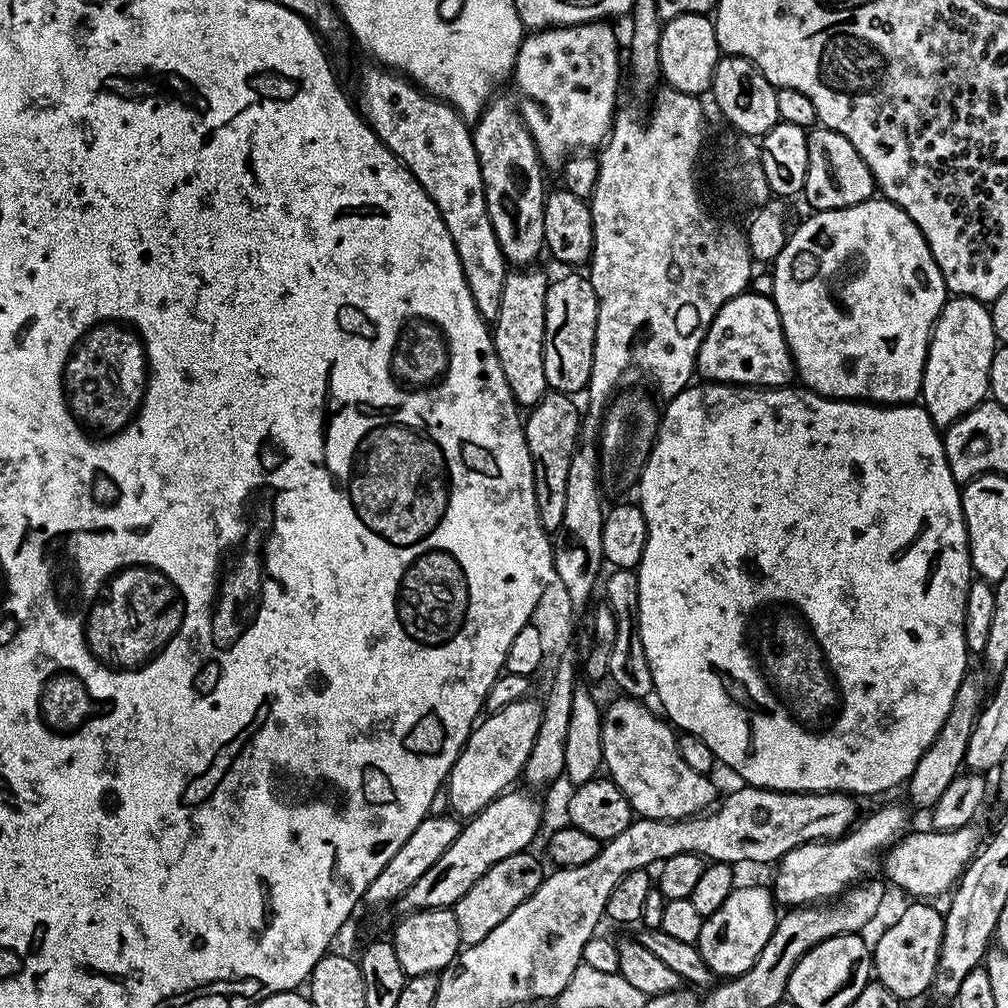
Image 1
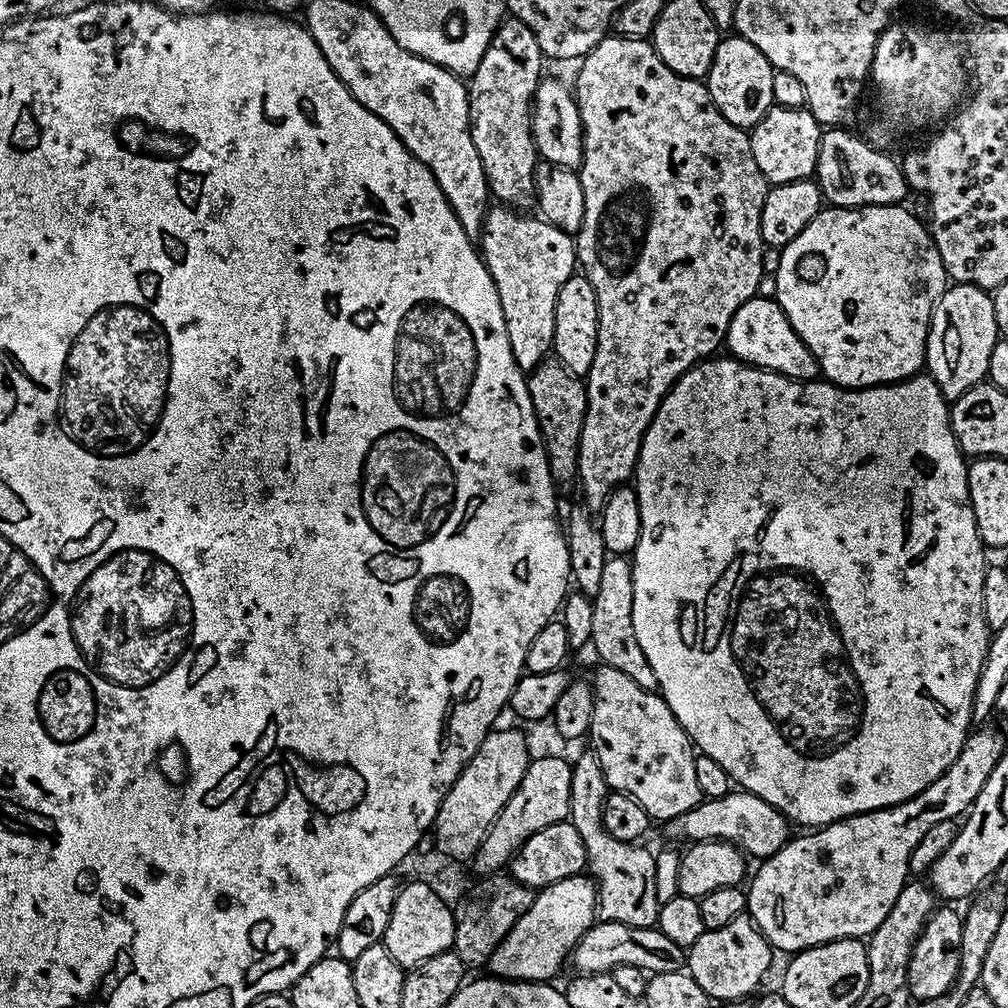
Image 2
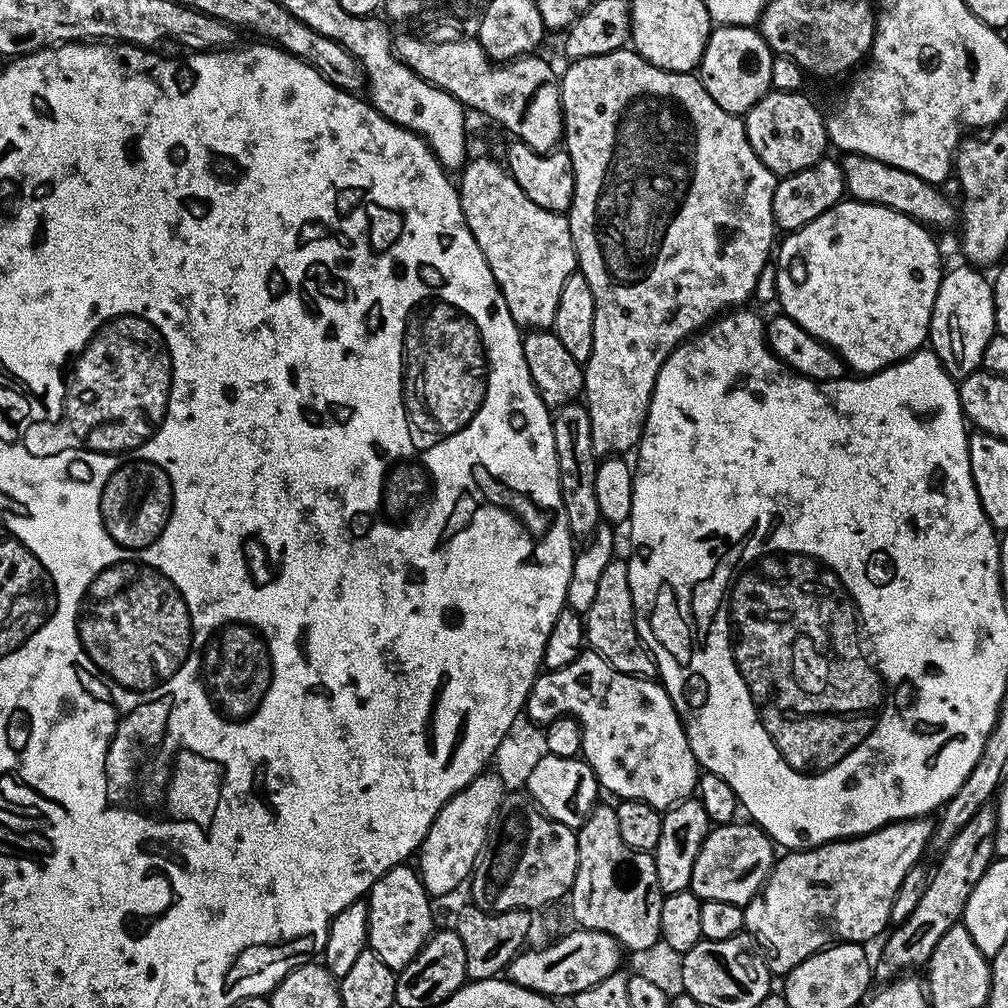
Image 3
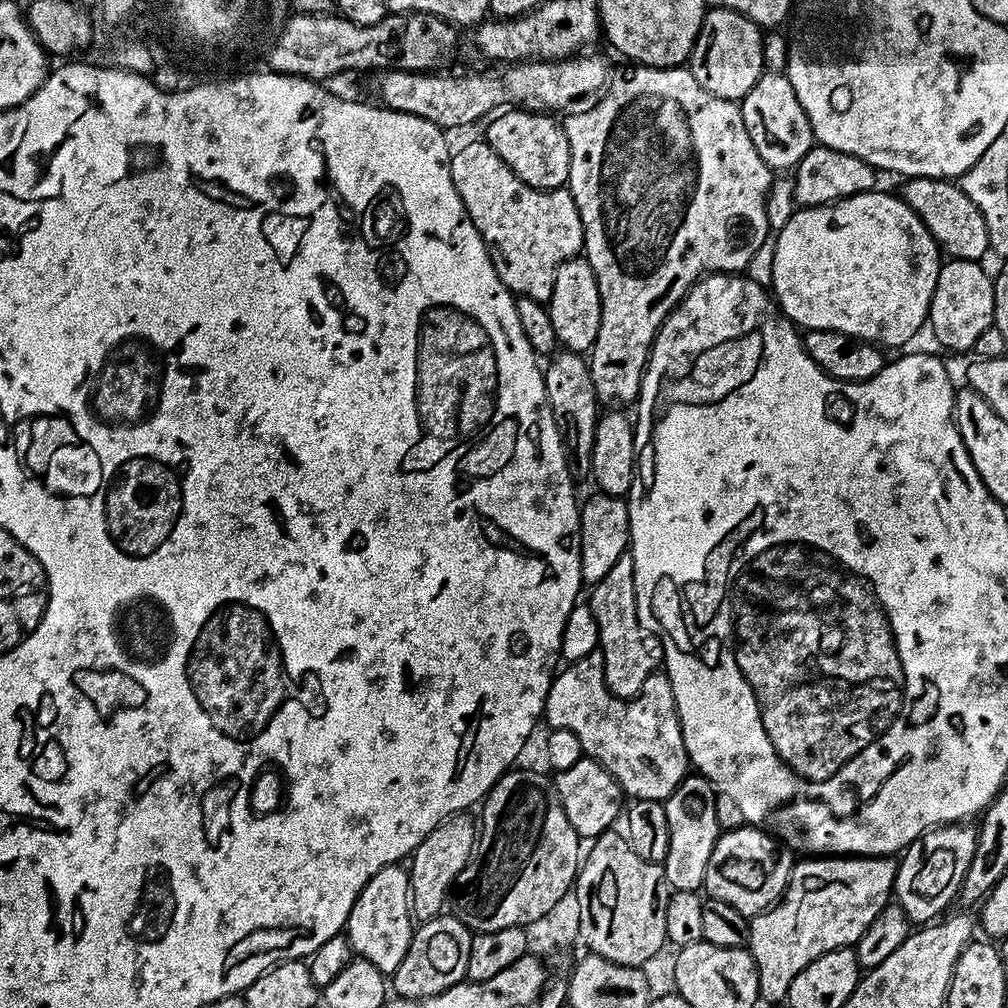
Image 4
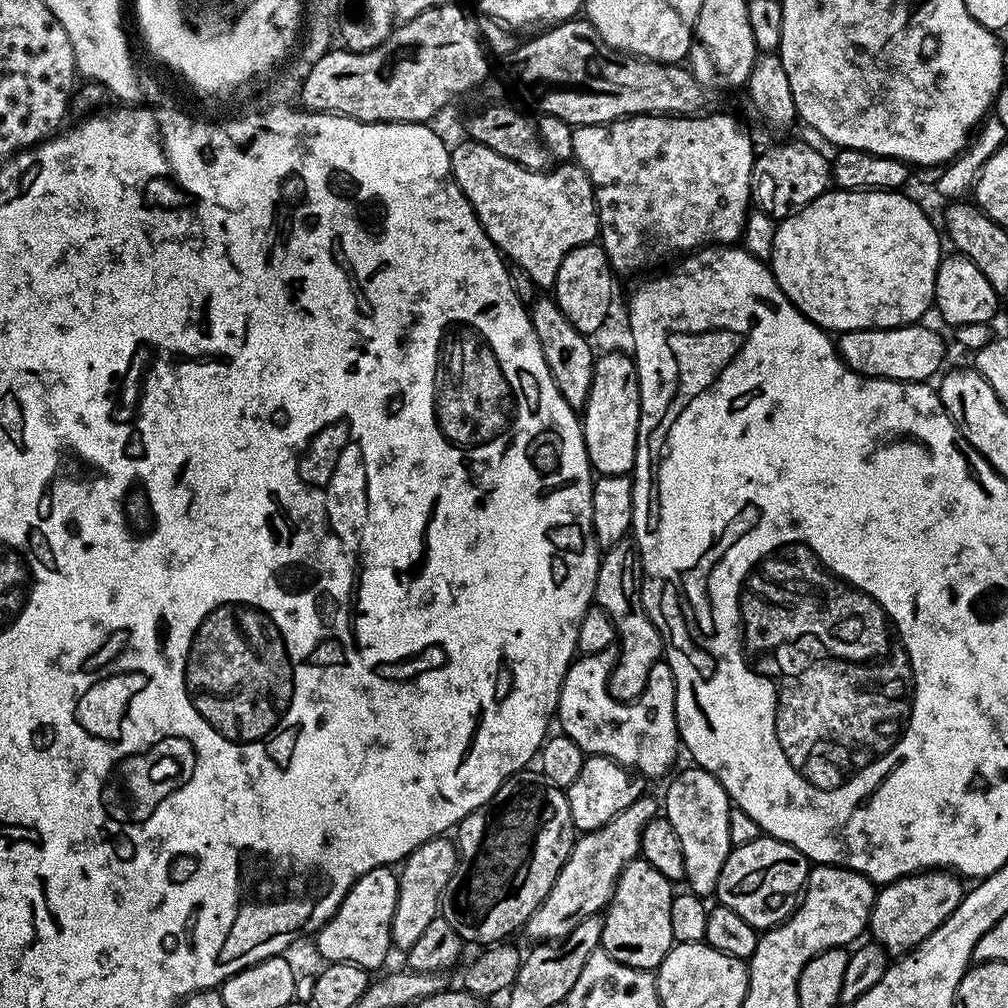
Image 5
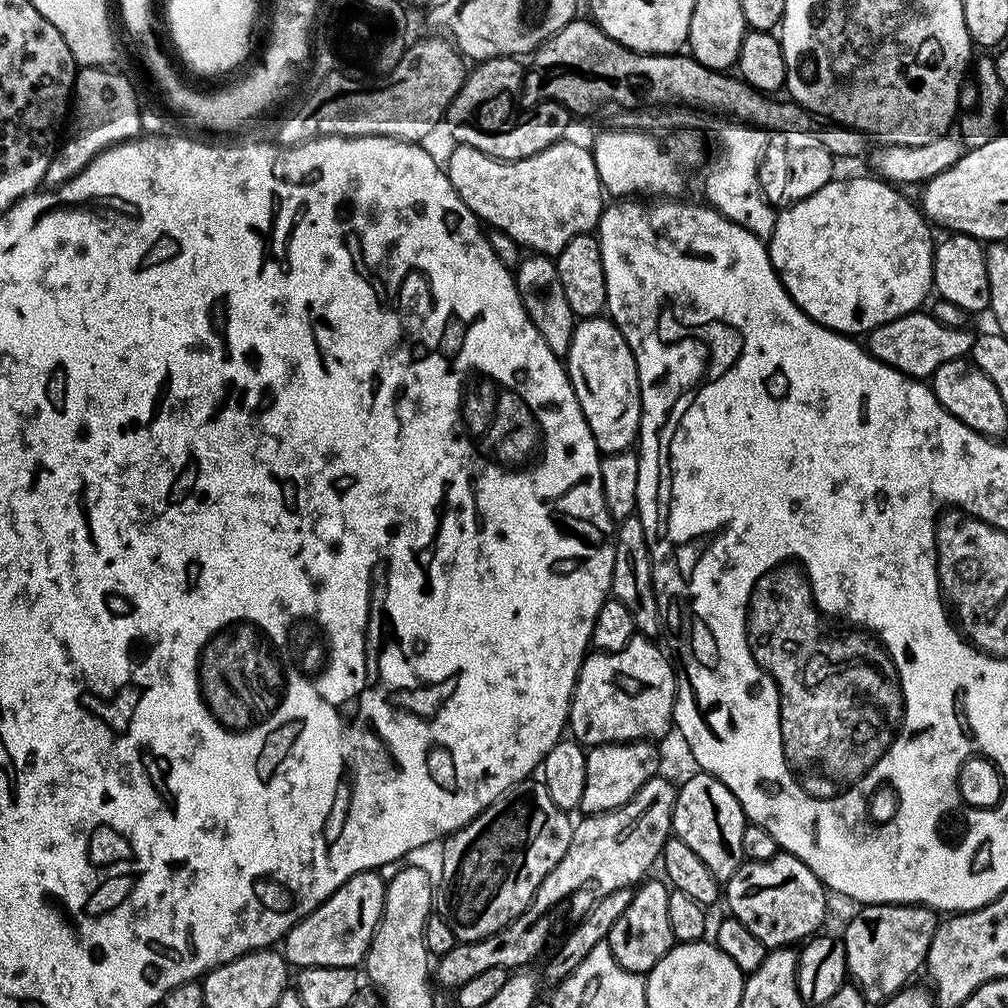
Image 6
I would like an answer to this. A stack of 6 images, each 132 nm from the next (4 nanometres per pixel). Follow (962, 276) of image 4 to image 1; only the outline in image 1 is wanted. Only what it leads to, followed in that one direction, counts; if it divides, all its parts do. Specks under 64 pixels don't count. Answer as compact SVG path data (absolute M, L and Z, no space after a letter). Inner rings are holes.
M958 296L949 299L936 324L932 327L932 337L928 340L928 357L924 363L924 381L920 387L922 407L928 411L930 418L936 423L937 429L950 427L962 414L974 410L989 395L988 375L990 362L994 358L998 341L992 325L992 314L987 303L972 300L969 296Z

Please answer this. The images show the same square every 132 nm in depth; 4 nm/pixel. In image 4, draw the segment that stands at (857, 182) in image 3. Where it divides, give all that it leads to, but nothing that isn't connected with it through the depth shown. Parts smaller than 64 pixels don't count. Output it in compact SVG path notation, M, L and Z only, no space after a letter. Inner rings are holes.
M914 176L903 181L898 189L899 195L918 214L918 218L926 226L926 230L936 239L936 247L945 257L953 260L983 261L989 255L986 222L982 222L982 214L978 214L978 206L966 198L959 183L947 179L935 180L929 176Z

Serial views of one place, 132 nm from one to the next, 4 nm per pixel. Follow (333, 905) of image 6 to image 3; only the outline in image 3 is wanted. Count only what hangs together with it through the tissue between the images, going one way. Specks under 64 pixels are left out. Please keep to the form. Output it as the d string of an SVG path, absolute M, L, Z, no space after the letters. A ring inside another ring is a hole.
M397 866L381 876L372 885L366 896L368 905L368 942L367 947L386 966L401 970L419 954L434 932L432 926L433 901L420 880L419 871L415 867Z

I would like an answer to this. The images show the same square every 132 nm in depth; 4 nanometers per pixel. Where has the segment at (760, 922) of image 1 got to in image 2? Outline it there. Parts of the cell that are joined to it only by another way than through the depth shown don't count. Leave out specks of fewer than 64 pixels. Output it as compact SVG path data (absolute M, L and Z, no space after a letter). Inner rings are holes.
M745 914L734 918L730 926L709 928L686 952L686 971L702 986L713 1001L743 1000L760 984L760 979L772 964L774 949L767 938L756 928L751 916Z

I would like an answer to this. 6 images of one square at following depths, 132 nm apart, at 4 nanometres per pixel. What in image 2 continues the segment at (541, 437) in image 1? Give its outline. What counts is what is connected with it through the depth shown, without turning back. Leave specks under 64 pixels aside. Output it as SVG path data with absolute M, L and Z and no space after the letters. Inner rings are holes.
M545 358L538 367L527 373L526 379L530 402L534 406L536 421L544 439L552 483L560 490L570 487L571 484L573 487L577 479L576 463L580 453L580 435L588 405L585 381L574 375L561 360L555 358Z

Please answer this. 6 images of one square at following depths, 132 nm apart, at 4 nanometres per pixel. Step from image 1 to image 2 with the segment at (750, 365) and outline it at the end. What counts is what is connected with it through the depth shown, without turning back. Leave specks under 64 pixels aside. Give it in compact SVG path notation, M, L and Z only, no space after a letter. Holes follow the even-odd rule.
M757 294L751 296L746 302L742 302L742 306L738 306L734 318L730 318L726 352L727 355L744 364L750 364L754 368L764 368L767 372L789 376L791 380L812 382L820 376L820 367L814 354L810 354L806 342L798 338L782 306L770 296Z

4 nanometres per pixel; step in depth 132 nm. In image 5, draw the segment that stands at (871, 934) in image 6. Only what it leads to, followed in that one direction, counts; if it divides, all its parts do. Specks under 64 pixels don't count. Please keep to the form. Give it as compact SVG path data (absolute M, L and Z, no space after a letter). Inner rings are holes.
M925 870L902 876L893 884L883 885L876 893L867 931L871 939L883 946L889 957L899 958L912 952L923 940L930 938L962 902L966 884L951 870Z

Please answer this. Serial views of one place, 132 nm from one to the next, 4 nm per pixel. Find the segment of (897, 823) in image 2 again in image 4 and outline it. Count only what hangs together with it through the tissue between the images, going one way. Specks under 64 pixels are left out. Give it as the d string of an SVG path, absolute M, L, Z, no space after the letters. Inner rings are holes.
M832 854L827 858L804 858L793 867L782 899L773 904L767 912L751 917L748 930L747 949L752 953L760 975L760 995L785 997L788 984L812 960L835 948L855 946L870 926L875 913L872 903L879 896L893 891L896 883L897 865L888 858L849 858L844 854Z

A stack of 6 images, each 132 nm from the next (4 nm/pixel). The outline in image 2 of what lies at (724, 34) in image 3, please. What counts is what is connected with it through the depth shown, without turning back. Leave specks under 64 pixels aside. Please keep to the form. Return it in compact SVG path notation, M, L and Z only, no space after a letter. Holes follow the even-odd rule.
M735 34L725 35L720 45L714 50L714 62L706 77L710 98L718 106L718 110L734 126L751 130L757 122L773 107L774 69L766 54L754 46L754 42L746 42L746 38Z

